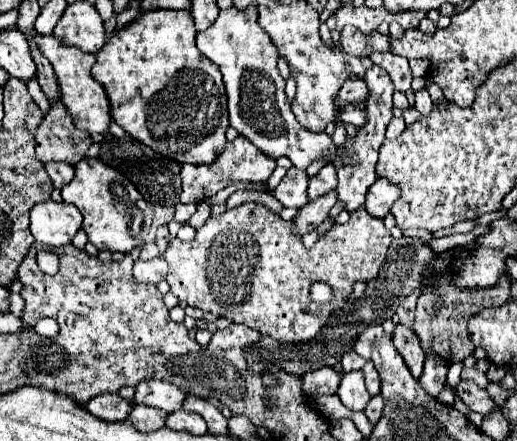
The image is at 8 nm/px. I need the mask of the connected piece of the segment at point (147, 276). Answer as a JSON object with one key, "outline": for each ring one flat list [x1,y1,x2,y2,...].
{"outline":[[162,257,154,261,134,261,134,281,138,283,160,283,166,275,166,261]]}

